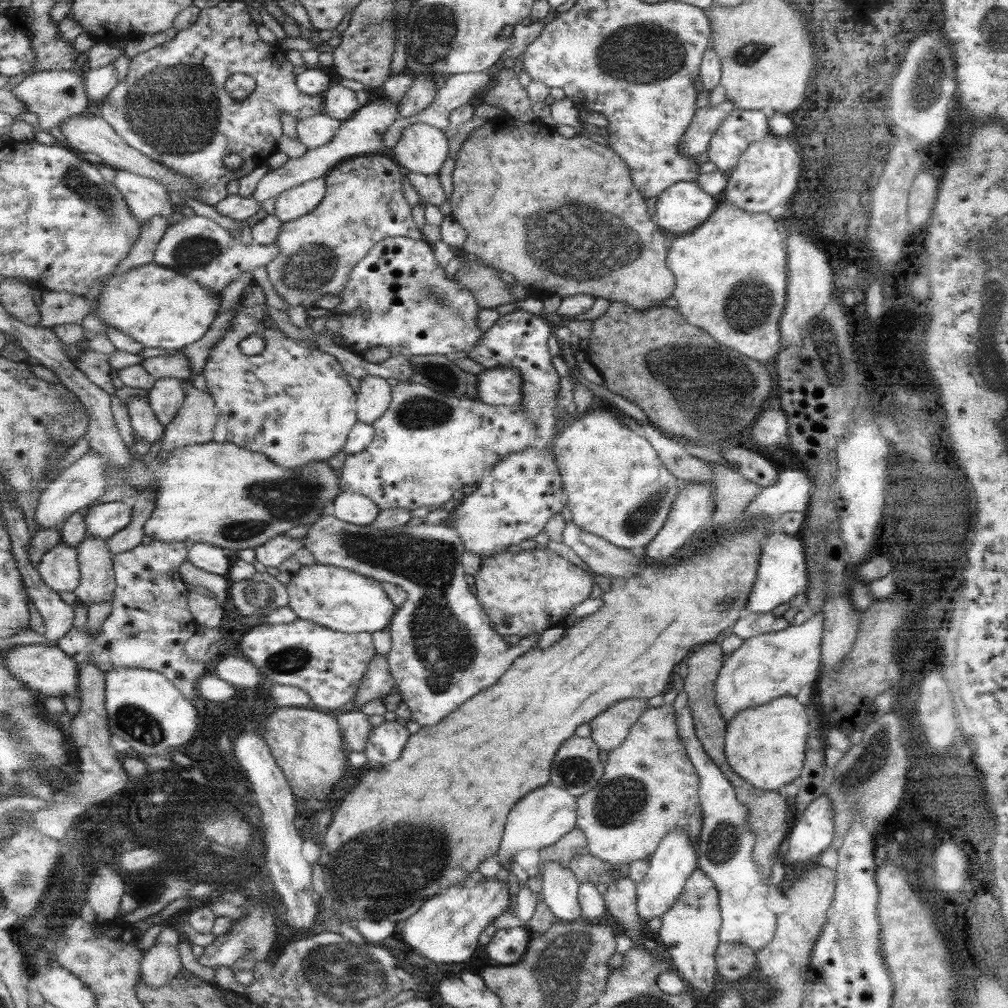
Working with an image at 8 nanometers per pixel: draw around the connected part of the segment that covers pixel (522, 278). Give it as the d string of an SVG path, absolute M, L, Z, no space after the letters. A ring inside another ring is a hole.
M501 114L476 128L463 143L456 157L452 183L454 192L450 198L451 215L465 228L468 235L467 242L463 244L460 252L477 255L479 260L487 265L514 275L521 284L530 289L531 297L537 294L539 296L535 298L543 299L557 295L565 299L579 293L590 294L595 298L628 302L631 306L644 311L663 305L664 300L673 296L676 289L676 274L669 268L666 255L672 242L667 238L661 238L658 221L653 222L653 218L649 215L645 195L637 190L625 159L611 147L593 142L591 138L588 138L588 134L580 132L577 136L569 138L562 135L556 127L544 125L539 121L527 124L509 114Z

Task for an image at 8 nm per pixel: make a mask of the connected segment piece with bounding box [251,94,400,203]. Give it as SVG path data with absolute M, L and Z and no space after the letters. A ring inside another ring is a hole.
M384 94L375 101L362 106L351 118L341 122L335 138L319 148L310 148L305 156L288 160L277 160L277 166L269 171L259 182L251 197L259 203L277 199L285 190L291 190L305 182L326 177L339 164L357 155L377 155L384 153L384 133L400 117L399 102L390 100Z

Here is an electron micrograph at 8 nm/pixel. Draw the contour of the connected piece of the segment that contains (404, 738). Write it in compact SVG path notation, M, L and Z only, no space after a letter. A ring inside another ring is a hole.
M387 720L371 731L364 754L373 766L395 762L402 755L411 735L406 726Z

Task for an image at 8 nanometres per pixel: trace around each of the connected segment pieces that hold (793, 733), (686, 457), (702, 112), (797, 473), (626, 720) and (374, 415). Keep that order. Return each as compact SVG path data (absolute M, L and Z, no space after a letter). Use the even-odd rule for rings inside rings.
M783 696L773 698L765 704L754 706L753 710L740 710L726 724L724 734L724 755L730 769L751 786L768 791L781 791L785 784L797 778L803 764L803 746L808 732L808 720L805 706L795 697Z
M631 420L629 426L639 436L644 436L655 447L665 466L680 480L699 480L699 483L709 483L714 474L710 464L702 459L692 456L685 445L651 422L641 426L639 422Z
M725 100L715 107L705 107L697 109L693 114L693 122L685 132L680 142L680 152L685 156L695 157L708 148L708 142L711 135L715 132L719 123L736 106L730 101Z
M802 466L780 468L777 482L762 487L744 508L740 518L760 514L778 516L784 512L806 512L809 503L817 494L809 470Z
M646 698L616 702L590 723L590 737L609 753L624 744L633 725L643 717L648 708Z
M371 375L362 378L356 404L358 420L370 425L377 422L393 402L392 388L387 379Z

